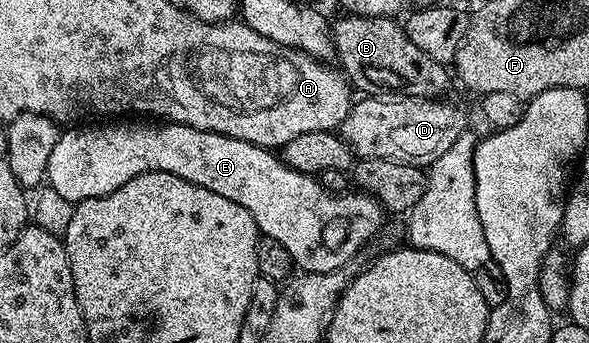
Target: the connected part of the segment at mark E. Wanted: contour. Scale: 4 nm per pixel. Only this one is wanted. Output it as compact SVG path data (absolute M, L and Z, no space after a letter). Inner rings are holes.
M109 120L106 126L77 124L58 133L55 148L51 148L51 160L47 160L45 176L47 184L55 188L63 200L76 204L88 198L107 196L143 172L171 172L191 184L219 192L219 196L227 196L227 200L235 200L235 204L243 204L243 208L251 212L258 231L271 236L271 240L279 240L279 244L287 248L294 267L306 274L326 274L350 265L354 261L352 258L364 248L365 242L371 241L381 230L383 211L370 194L330 192L314 175L292 170L272 149L235 140L231 136L196 130L180 122L158 124L153 120L125 121L129 120Z

